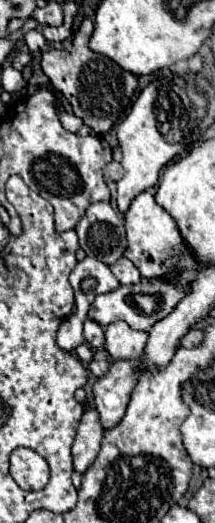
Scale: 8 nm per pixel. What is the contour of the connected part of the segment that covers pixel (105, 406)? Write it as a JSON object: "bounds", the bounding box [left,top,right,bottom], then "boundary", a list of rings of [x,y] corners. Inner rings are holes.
{"bounds":[93,359,141,431],"boundary":[[[141,359],[111,361],[109,371],[93,383],[95,409],[103,431],[115,427],[127,409],[129,397],[141,375]]]}

